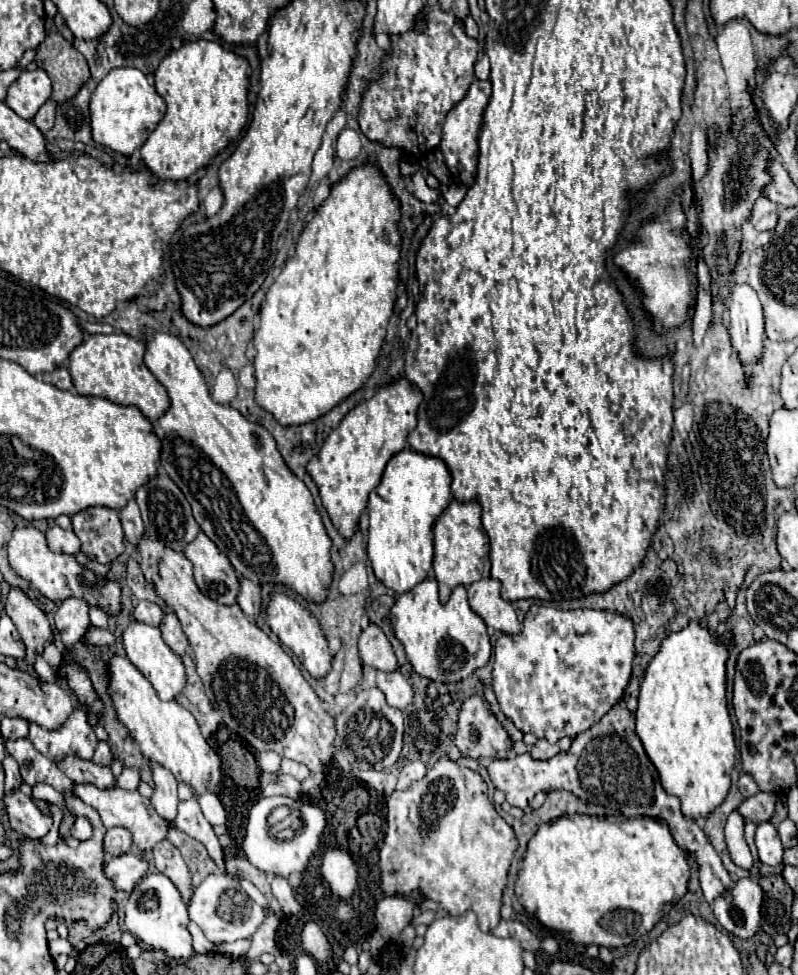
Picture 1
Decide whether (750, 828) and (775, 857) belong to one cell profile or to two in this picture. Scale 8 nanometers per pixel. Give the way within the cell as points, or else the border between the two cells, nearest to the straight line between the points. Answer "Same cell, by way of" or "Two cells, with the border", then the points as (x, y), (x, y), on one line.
Two cells, with the border (758, 825), (757, 831), (755, 832), (755, 844), (759, 852), (761, 864)

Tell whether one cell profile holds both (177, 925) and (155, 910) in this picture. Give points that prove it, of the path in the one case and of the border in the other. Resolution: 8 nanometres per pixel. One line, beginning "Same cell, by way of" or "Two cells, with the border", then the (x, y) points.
Same cell, by way of (157, 925)

